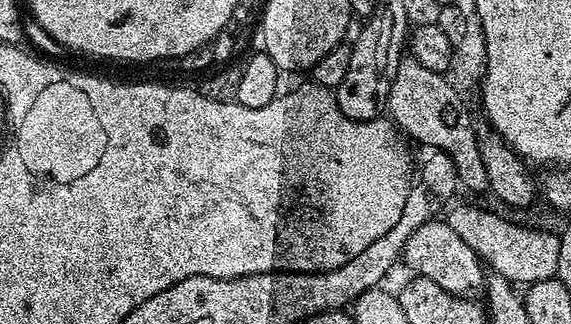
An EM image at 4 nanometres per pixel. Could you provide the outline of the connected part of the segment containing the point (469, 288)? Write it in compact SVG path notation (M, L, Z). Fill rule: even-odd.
M432 219L417 227L403 247L401 261L412 269L412 274L437 283L437 287L456 297L466 297L474 294L474 289L484 288L484 264L473 247L469 247L469 243L465 243L465 239L461 239L461 235L457 235L457 231L453 231L453 227L449 227L443 219Z

